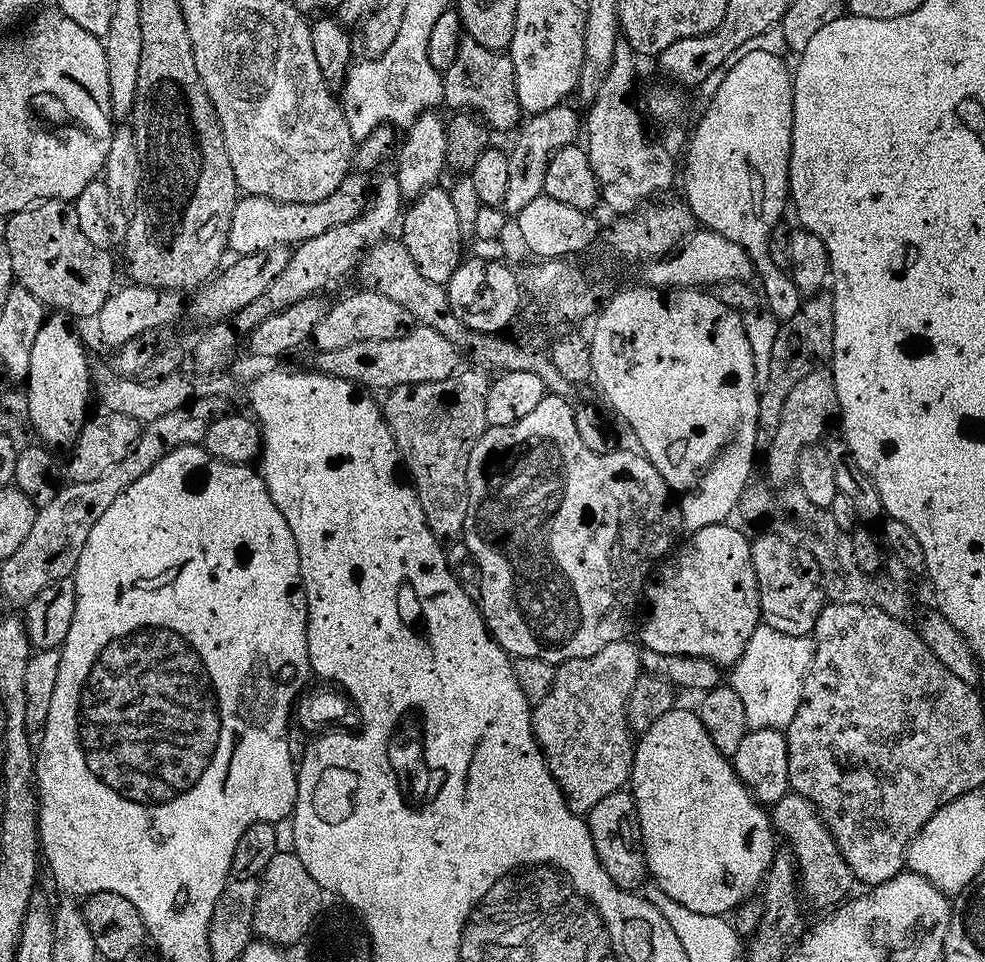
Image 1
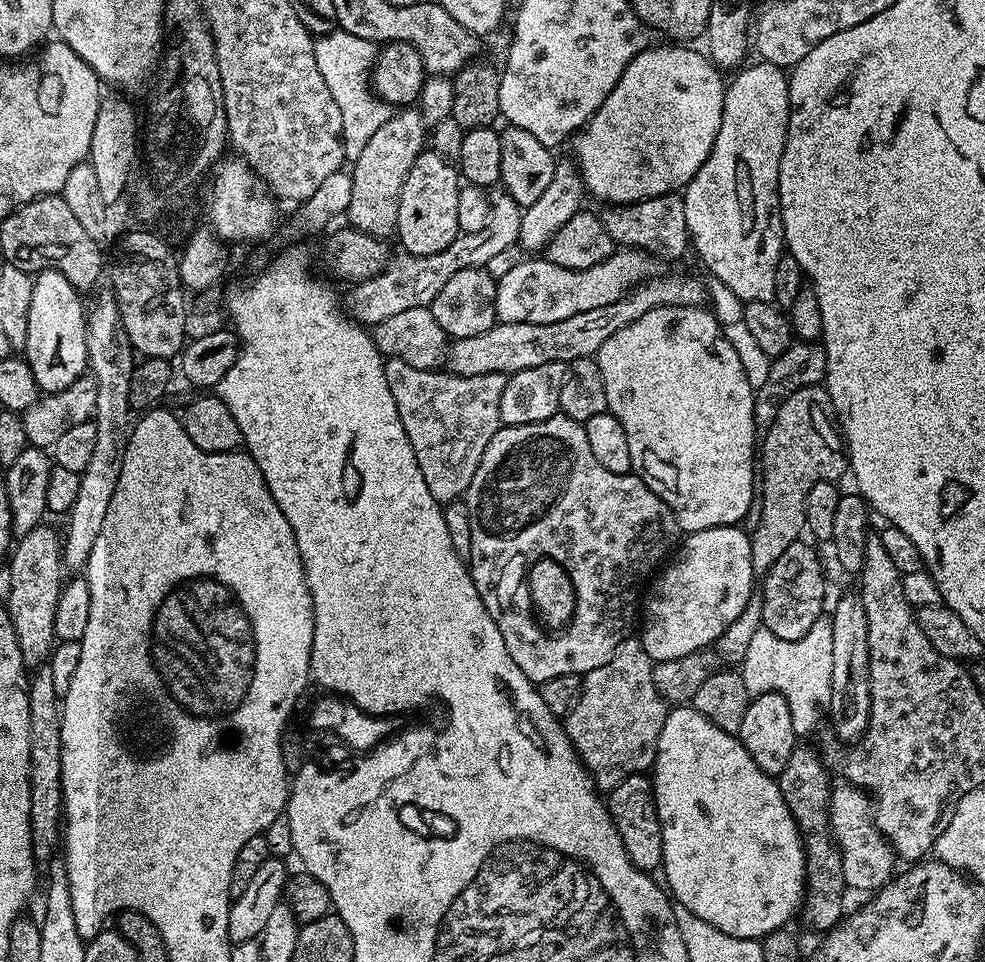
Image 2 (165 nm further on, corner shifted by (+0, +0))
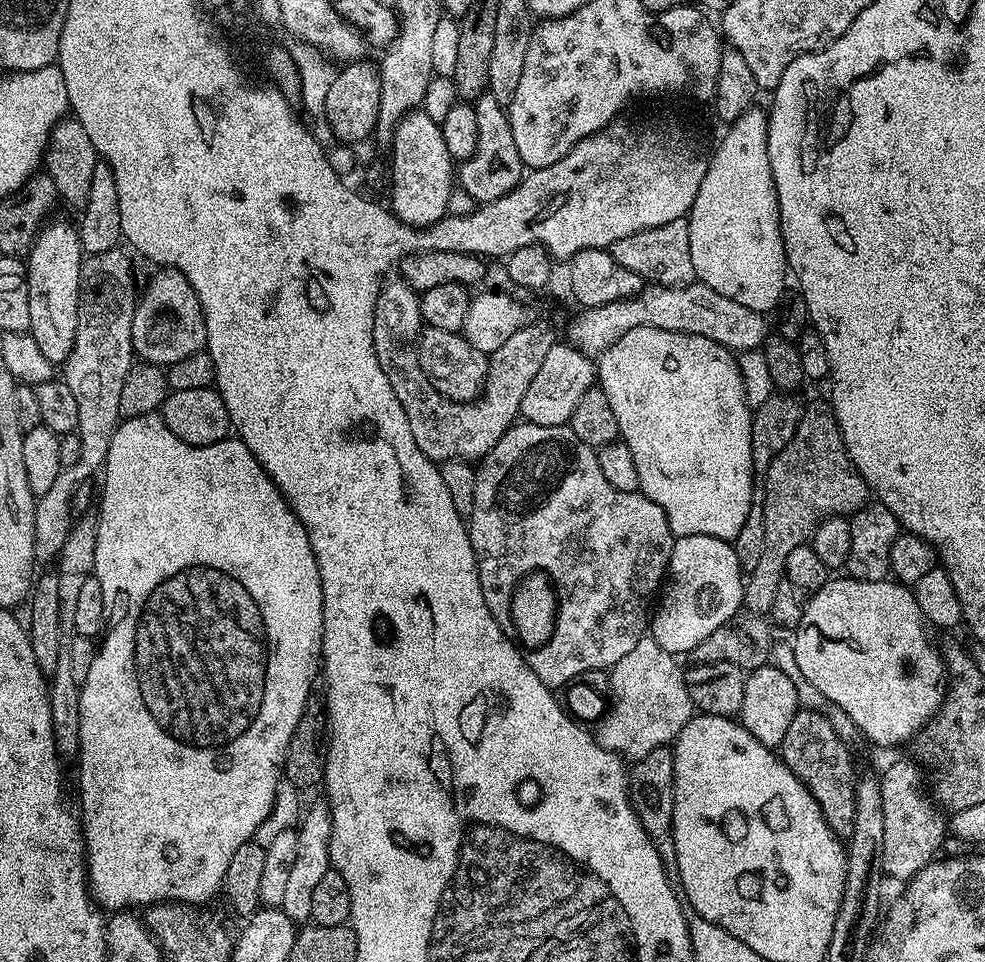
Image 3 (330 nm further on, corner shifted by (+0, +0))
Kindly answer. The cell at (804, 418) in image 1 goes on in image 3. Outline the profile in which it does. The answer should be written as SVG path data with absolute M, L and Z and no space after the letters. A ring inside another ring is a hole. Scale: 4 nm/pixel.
M828 406L809 407L805 411L804 417L798 422L798 430L794 430L794 438L790 438L790 442L786 442L786 450L782 450L782 454L778 454L778 458L770 462L768 471L763 473L762 480L764 480L762 511L766 526L766 554L762 554L758 566L754 566L754 570L747 573L743 607L749 612L768 614L774 606L774 598L778 594L778 582L782 582L788 555L798 550L798 546L811 541L812 531L821 520L828 516L851 517L852 513L869 503L870 489L862 474L848 457L840 427L836 425L836 416Z

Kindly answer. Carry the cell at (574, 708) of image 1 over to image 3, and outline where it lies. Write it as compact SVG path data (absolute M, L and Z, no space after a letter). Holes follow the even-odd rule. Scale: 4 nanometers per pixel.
M645 638L611 668L610 703L594 728L596 741L608 752L617 752L628 762L641 760L650 750L671 745L682 726L690 722L694 709L686 672L676 660L658 642Z

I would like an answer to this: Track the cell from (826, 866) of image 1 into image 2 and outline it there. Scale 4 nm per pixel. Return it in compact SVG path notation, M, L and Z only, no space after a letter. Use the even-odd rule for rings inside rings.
M847 782L841 785L837 792L835 789L831 793L828 802L828 823L832 827L836 845L840 848L844 883L849 889L857 888L860 892L868 892L864 894L872 894L893 879L894 853L886 837L876 828L868 793L863 789L852 787Z

